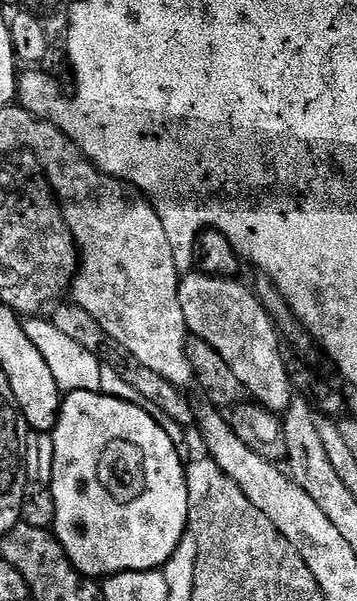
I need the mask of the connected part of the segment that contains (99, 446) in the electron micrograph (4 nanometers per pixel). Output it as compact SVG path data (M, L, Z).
M74 390L63 398L60 415L56 418L56 428L50 434L52 440L52 481L50 488L56 508L54 532L68 556L68 562L83 573L85 577L103 579L126 571L159 570L164 567L175 553L179 543L186 537L188 529L188 479L185 462L180 462L180 453L172 442L172 437L143 409L143 404L123 401L120 397L107 397L104 391Z

